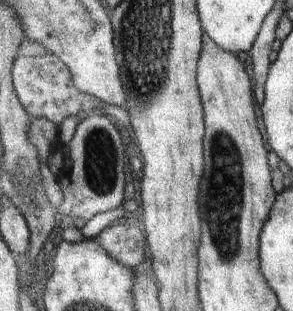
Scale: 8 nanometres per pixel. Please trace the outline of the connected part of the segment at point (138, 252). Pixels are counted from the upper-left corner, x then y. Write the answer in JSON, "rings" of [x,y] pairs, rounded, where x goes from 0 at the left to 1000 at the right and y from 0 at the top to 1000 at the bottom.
{"rings":[[[451,720],[372,723],[317,772],[331,775],[389,839],[440,868],[461,871],[509,823],[505,772]]]}

